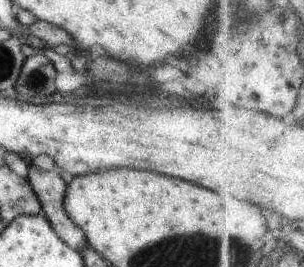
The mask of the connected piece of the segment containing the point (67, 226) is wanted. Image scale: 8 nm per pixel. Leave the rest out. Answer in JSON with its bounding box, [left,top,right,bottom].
[26,163,88,251]

